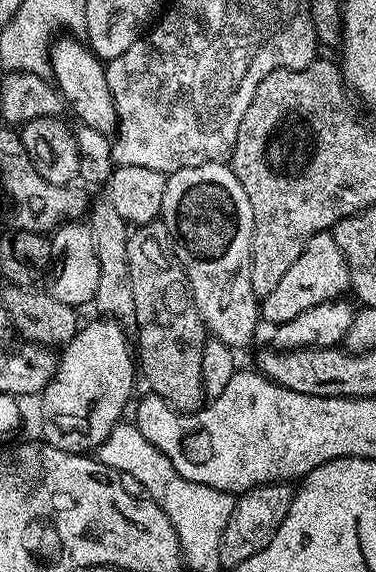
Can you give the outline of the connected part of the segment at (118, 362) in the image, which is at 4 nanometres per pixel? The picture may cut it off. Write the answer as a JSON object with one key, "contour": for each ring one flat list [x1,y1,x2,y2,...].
{"contour":[[95,319,82,326,70,342,62,346,59,356,59,366,53,379,43,388,43,433,42,440,57,447,61,451,70,453,90,454,98,450,105,439,113,431,115,425,124,420,123,408,130,406,133,401,131,392,135,389,137,381,137,361,133,356,133,349,127,346,128,334,124,333,118,321,110,319]]}

